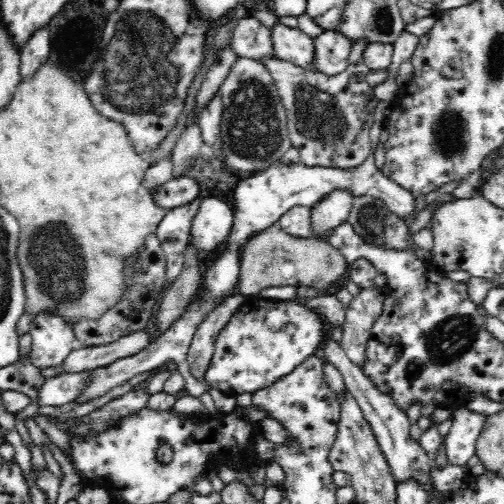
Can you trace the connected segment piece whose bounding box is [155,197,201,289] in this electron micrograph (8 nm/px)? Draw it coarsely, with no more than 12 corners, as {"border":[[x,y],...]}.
{"border":[[201,197],[168,209],[156,227],[166,286],[182,271]]}

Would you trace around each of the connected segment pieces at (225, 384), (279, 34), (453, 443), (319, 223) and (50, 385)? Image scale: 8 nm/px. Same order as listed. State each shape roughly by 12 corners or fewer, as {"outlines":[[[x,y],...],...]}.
{"outlines":[[[247,295],[203,380],[228,396],[274,384],[315,355],[322,320]],[[276,22],[270,28],[274,56],[309,68],[312,37]],[[467,406],[453,408],[445,436],[449,464],[464,467],[485,416]],[[332,191],[312,207],[314,235],[326,240],[347,221],[354,197]],[[90,371],[48,378],[38,390],[40,406],[72,402]]]}

